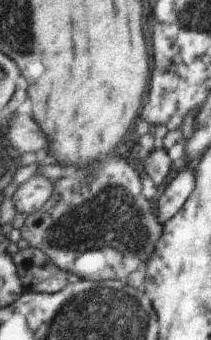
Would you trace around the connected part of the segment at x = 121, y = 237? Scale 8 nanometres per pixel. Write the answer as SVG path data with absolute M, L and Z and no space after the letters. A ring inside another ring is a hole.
M102 156L94 166L80 166L66 174L64 178L52 182L54 190L46 204L32 212L24 226L20 228L20 236L30 242L30 246L42 250L58 268L62 268L68 276L76 274L82 280L104 282L104 280L122 280L134 272L140 264L150 262L152 252L156 250L156 242L160 240L160 226L156 222L150 202L142 196L142 184L136 170L120 156Z

